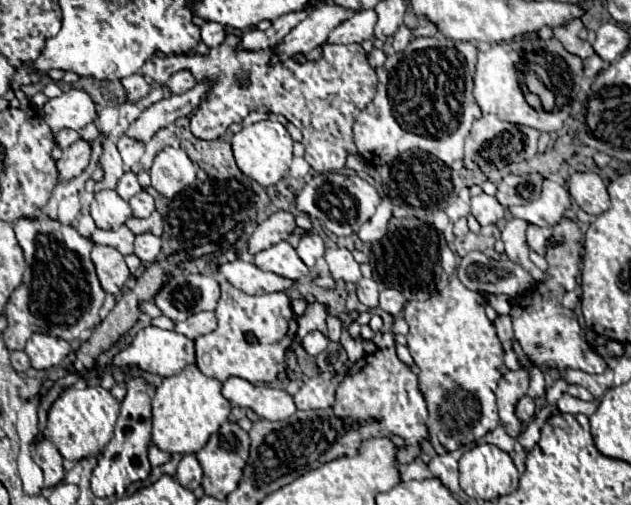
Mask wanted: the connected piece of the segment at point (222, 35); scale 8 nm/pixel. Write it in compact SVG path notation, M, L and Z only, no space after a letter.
M208 21L200 27L202 31L202 41L208 45L208 47L218 47L222 45L222 41L226 39L226 27L224 25L218 25L214 21Z

